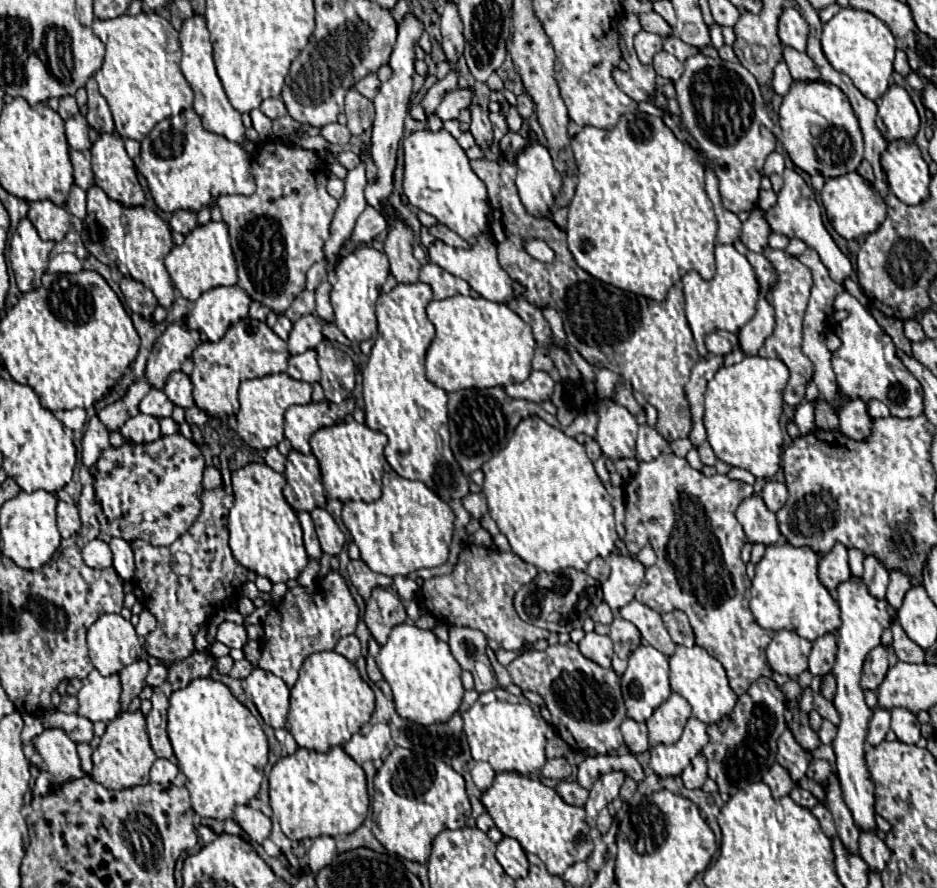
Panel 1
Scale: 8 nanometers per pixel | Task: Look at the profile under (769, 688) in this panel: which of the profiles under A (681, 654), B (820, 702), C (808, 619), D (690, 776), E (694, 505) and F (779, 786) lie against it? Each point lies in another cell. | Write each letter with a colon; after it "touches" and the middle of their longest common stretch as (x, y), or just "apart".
A: touches (726, 713)
B: apart
C: apart
D: touches (706, 764)
E: touches (753, 682)
F: touches (767, 771)

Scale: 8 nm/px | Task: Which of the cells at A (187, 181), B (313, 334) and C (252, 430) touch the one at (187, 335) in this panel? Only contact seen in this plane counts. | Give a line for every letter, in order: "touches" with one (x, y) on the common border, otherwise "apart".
A: apart
B: apart
C: apart

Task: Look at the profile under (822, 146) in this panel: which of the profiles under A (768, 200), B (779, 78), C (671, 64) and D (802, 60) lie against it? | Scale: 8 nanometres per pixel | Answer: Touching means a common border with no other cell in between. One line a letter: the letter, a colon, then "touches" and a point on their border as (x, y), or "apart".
A: apart
B: touches (788, 89)
C: apart
D: touches (806, 80)

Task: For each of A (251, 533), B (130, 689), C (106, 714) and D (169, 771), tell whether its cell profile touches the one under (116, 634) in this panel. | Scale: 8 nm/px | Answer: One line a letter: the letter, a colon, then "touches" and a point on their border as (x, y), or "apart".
A: apart
B: touches (130, 662)
C: touches (104, 675)
D: apart

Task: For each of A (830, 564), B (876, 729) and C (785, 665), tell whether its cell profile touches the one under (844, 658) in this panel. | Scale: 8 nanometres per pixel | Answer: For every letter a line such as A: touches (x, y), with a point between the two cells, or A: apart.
A: touches (840, 583)
B: touches (867, 729)
C: apart

